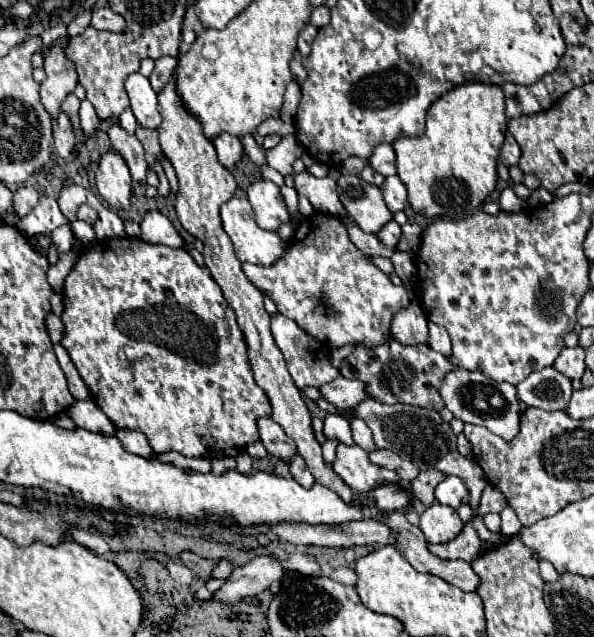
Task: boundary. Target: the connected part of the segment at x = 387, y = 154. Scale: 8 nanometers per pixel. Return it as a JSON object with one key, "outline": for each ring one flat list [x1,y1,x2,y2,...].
{"outline":[[381,143,375,147,371,159,369,159,369,165,379,171,381,175,389,177,389,175,395,175,397,173,397,165,395,165,395,151,393,151,393,145,389,143]]}

